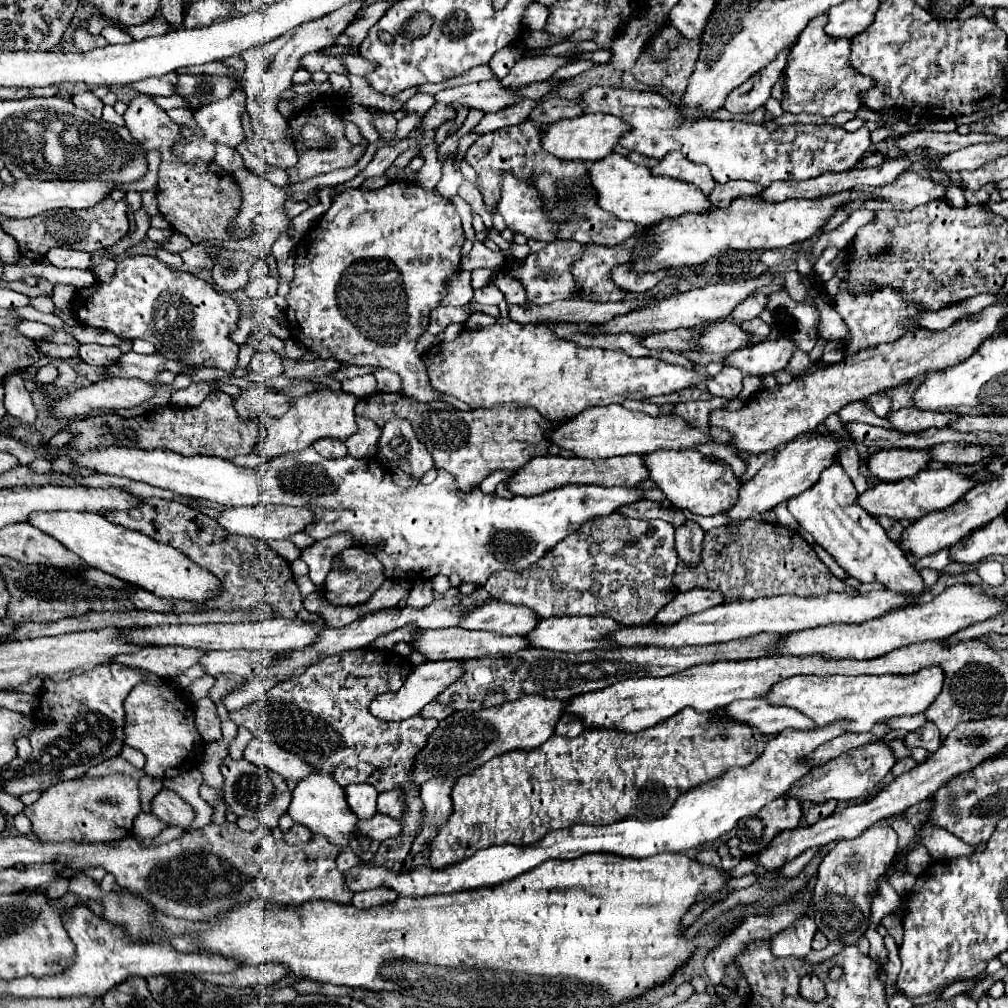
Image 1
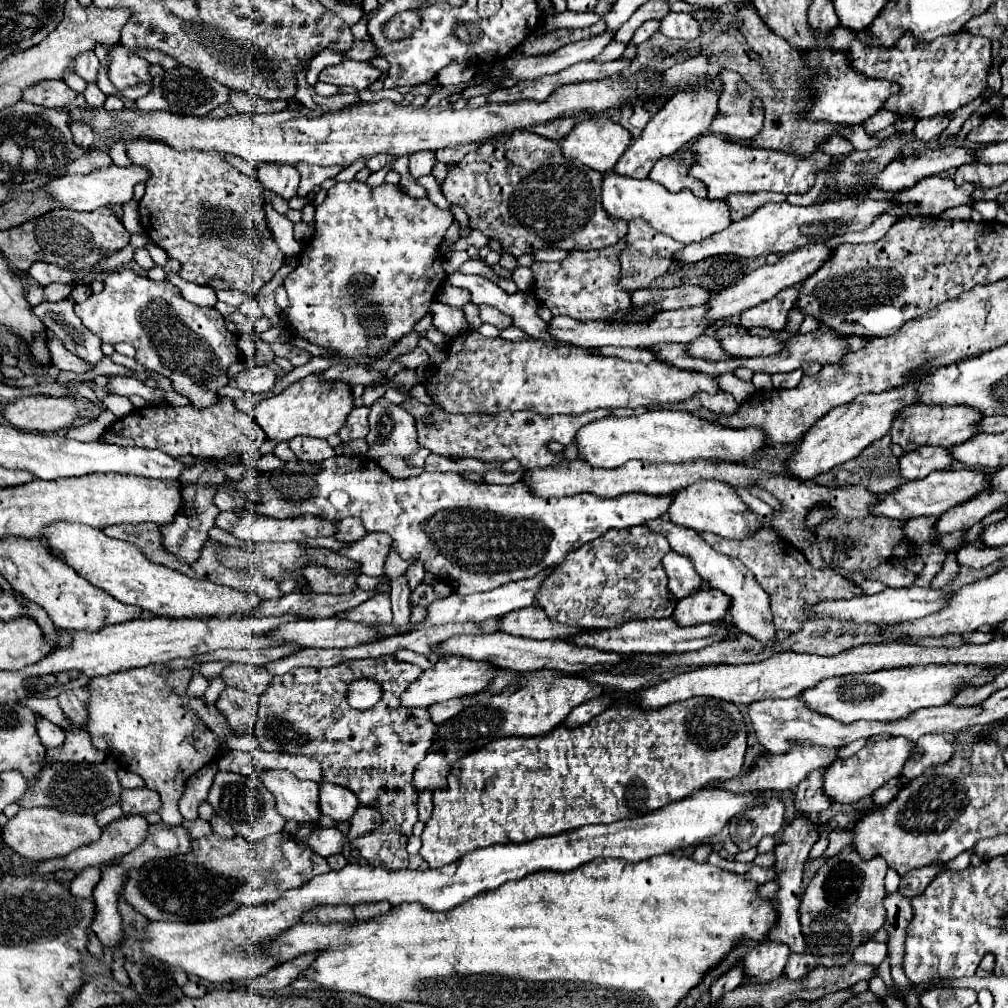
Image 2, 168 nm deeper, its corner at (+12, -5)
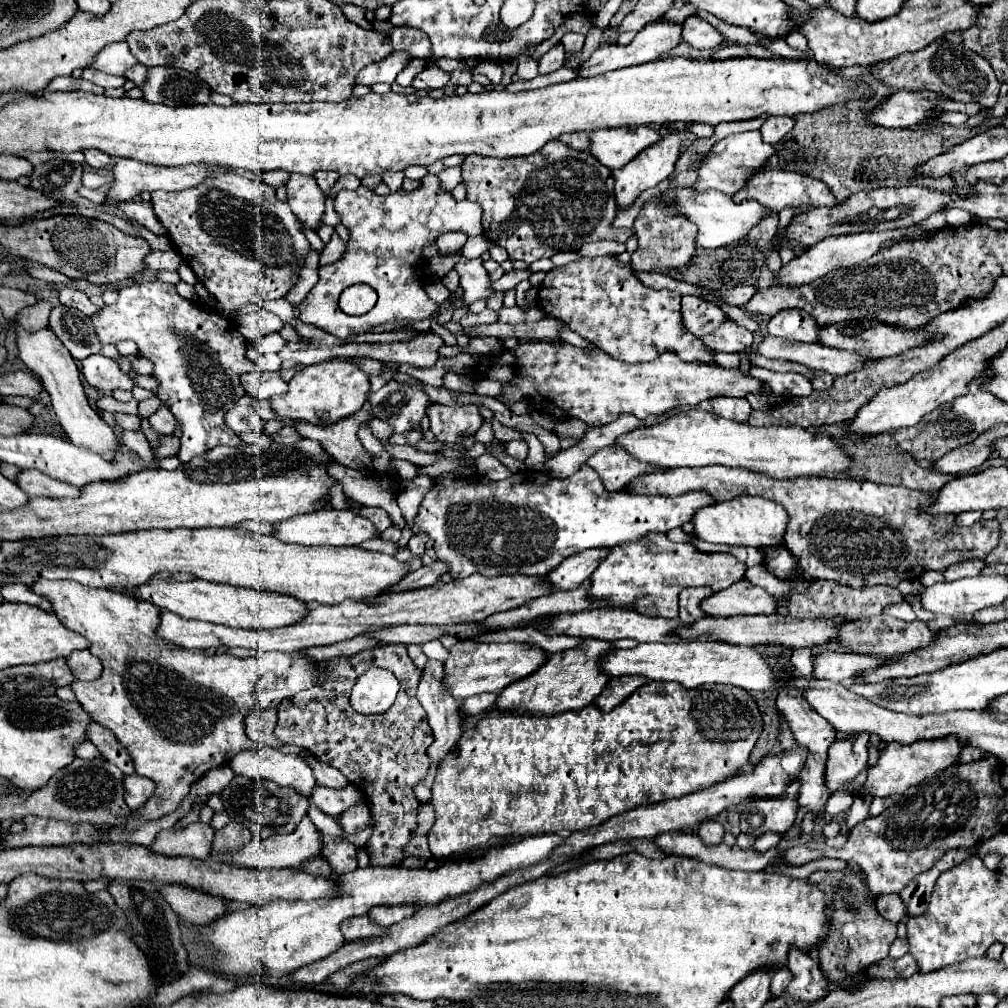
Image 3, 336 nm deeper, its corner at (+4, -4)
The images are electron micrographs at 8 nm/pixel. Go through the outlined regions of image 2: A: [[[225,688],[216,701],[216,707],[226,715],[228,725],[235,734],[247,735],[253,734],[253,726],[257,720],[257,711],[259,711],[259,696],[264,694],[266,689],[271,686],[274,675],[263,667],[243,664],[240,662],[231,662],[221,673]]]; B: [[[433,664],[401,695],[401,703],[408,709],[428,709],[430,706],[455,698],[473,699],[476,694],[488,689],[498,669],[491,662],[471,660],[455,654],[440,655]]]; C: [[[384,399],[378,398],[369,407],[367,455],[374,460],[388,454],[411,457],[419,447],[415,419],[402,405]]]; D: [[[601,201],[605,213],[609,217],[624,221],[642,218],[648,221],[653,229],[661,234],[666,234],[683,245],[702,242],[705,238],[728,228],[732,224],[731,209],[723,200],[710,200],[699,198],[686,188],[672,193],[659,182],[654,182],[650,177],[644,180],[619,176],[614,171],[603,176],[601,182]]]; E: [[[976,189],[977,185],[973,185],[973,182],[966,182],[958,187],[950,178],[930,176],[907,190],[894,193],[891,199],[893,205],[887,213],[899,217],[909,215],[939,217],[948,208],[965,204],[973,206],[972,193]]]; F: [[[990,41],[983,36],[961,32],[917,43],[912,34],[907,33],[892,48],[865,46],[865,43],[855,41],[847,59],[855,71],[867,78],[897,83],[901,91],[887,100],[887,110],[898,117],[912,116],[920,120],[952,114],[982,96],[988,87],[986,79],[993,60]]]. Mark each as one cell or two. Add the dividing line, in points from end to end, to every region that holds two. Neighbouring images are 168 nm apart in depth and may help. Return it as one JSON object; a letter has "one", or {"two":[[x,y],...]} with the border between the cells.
{"A":{"two":[[225,687],[229,686],[240,689],[258,697]]},"B":"one","C":"one","D":"one","E":"one","F":"one"}

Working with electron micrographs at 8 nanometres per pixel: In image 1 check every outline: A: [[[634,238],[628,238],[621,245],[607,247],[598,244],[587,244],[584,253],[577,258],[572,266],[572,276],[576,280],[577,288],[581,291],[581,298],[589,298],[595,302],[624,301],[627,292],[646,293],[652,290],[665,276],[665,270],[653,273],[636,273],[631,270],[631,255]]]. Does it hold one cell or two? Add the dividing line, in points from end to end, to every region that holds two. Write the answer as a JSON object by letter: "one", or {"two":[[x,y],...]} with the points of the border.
{"A":{"two":[[629,263],[620,263],[610,270],[611,279],[626,292]]}}

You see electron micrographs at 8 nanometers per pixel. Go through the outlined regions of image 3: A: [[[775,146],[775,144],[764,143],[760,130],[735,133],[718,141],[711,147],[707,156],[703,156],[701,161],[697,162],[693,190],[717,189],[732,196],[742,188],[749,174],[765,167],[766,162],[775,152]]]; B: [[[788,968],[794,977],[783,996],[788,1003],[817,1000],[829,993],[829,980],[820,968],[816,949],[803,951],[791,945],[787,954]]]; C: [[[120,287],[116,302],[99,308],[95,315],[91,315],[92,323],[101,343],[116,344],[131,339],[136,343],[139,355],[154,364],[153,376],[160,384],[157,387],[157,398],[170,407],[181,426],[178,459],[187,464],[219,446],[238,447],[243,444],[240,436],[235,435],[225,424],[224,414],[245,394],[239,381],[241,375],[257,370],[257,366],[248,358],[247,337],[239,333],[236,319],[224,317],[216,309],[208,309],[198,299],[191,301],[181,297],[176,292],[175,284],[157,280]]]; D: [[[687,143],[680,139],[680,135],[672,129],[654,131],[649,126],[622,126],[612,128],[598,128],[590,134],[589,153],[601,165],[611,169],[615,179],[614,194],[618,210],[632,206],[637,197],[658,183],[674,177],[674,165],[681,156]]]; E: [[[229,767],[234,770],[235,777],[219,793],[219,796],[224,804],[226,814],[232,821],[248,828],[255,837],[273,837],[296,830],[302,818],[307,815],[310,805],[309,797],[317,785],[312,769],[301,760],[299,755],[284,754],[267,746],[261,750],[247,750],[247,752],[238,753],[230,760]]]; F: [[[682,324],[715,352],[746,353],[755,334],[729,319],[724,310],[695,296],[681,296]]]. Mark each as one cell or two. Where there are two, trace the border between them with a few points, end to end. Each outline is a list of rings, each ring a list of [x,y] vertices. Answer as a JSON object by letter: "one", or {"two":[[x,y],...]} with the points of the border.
{"A":"one","B":"one","C":"one","D":{"two":[[661,132],[657,140],[644,148],[626,164],[612,170]]},"E":{"two":[[235,775],[241,774],[251,778],[269,779],[279,786],[290,787],[308,798]]},"F":{"two":[[728,319],[718,328],[701,338]]}}

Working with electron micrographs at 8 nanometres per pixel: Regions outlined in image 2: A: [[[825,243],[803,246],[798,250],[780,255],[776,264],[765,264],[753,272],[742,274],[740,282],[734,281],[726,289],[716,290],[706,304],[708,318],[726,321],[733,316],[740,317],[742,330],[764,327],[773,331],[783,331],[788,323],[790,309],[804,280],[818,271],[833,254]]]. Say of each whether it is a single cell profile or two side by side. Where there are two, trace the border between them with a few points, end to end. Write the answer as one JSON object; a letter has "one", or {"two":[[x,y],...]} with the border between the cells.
{"A":{"two":[[802,282],[800,281],[781,289],[766,301],[748,307],[738,315]]}}

